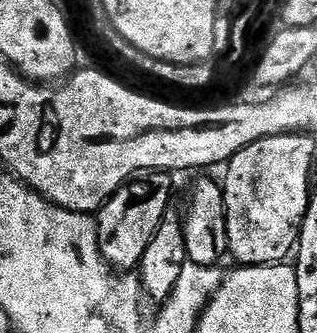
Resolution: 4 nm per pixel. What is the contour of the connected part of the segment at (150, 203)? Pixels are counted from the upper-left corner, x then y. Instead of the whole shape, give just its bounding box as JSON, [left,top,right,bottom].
[96,171,173,271]

